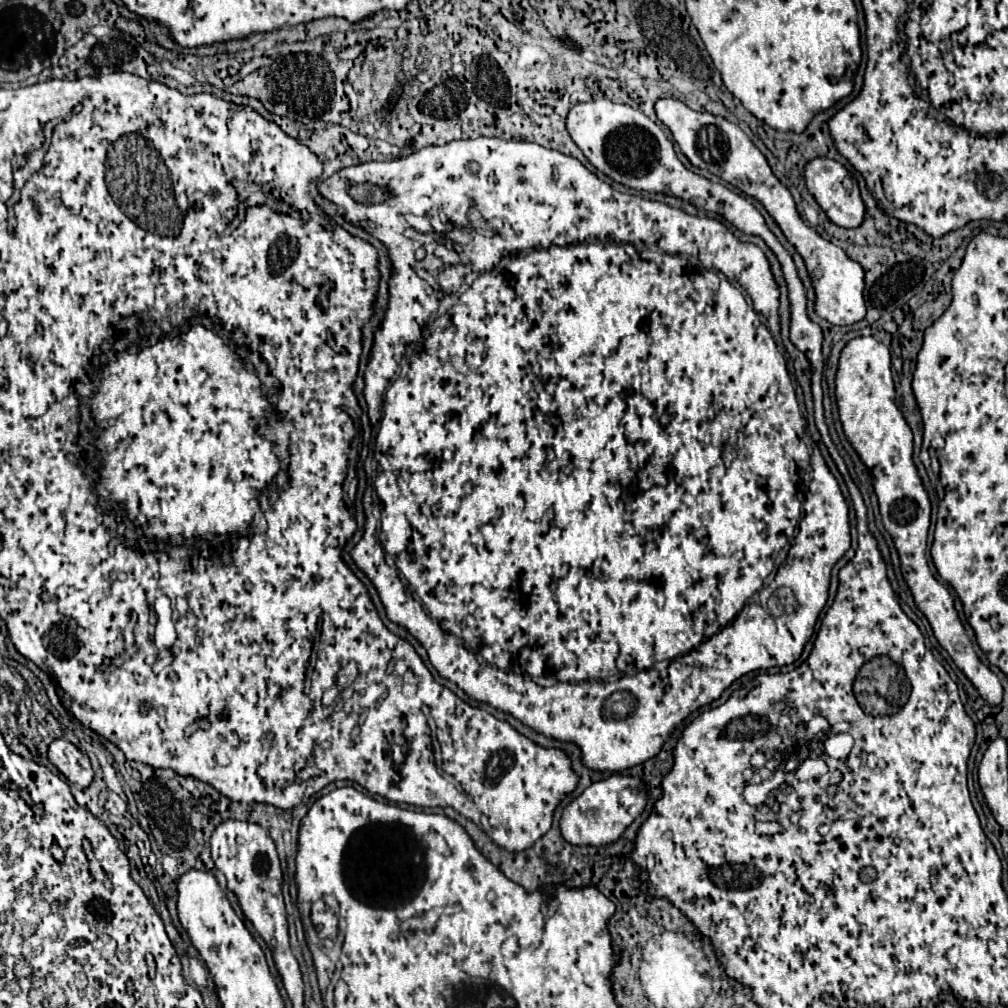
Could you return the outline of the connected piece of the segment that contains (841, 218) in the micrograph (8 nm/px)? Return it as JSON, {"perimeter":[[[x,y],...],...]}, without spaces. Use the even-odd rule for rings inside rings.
{"perimeter":[[[814,158],[804,168],[804,178],[810,194],[816,198],[818,206],[826,212],[826,216],[842,228],[856,228],[864,220],[864,202],[860,198],[860,190],[854,178],[850,178],[848,170],[830,158]]]}

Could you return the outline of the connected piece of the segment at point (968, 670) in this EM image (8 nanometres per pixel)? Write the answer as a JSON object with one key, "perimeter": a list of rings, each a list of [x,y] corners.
{"perimeter":[[[874,336],[854,338],[842,348],[836,372],[836,402],[846,438],[850,440],[866,468],[872,472],[872,484],[878,496],[882,524],[894,540],[902,564],[902,576],[914,596],[916,606],[928,618],[940,646],[946,648],[954,664],[976,686],[980,696],[990,704],[1000,704],[1002,684],[998,676],[976,656],[972,642],[968,640],[958,620],[958,612],[954,610],[954,600],[950,592],[932,576],[928,568],[924,552],[930,526],[930,500],[912,460],[910,426],[906,424],[900,408],[896,406],[894,380],[890,370],[890,350]]]}

